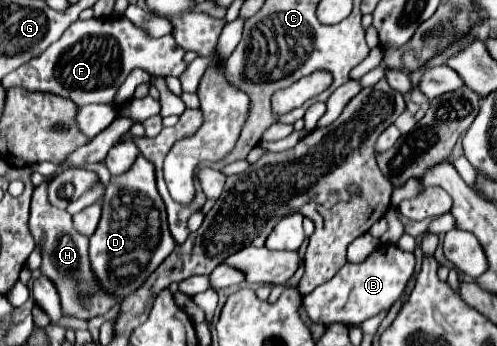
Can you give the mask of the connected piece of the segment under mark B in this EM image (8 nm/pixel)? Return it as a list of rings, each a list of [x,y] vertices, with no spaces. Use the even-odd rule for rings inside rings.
[[[380,244],[362,264],[342,266],[332,280],[304,296],[304,310],[310,320],[318,324],[342,322],[348,326],[358,326],[370,316],[388,310],[402,296],[406,282],[414,272],[414,264],[416,260],[412,252],[404,252],[394,244]]]

